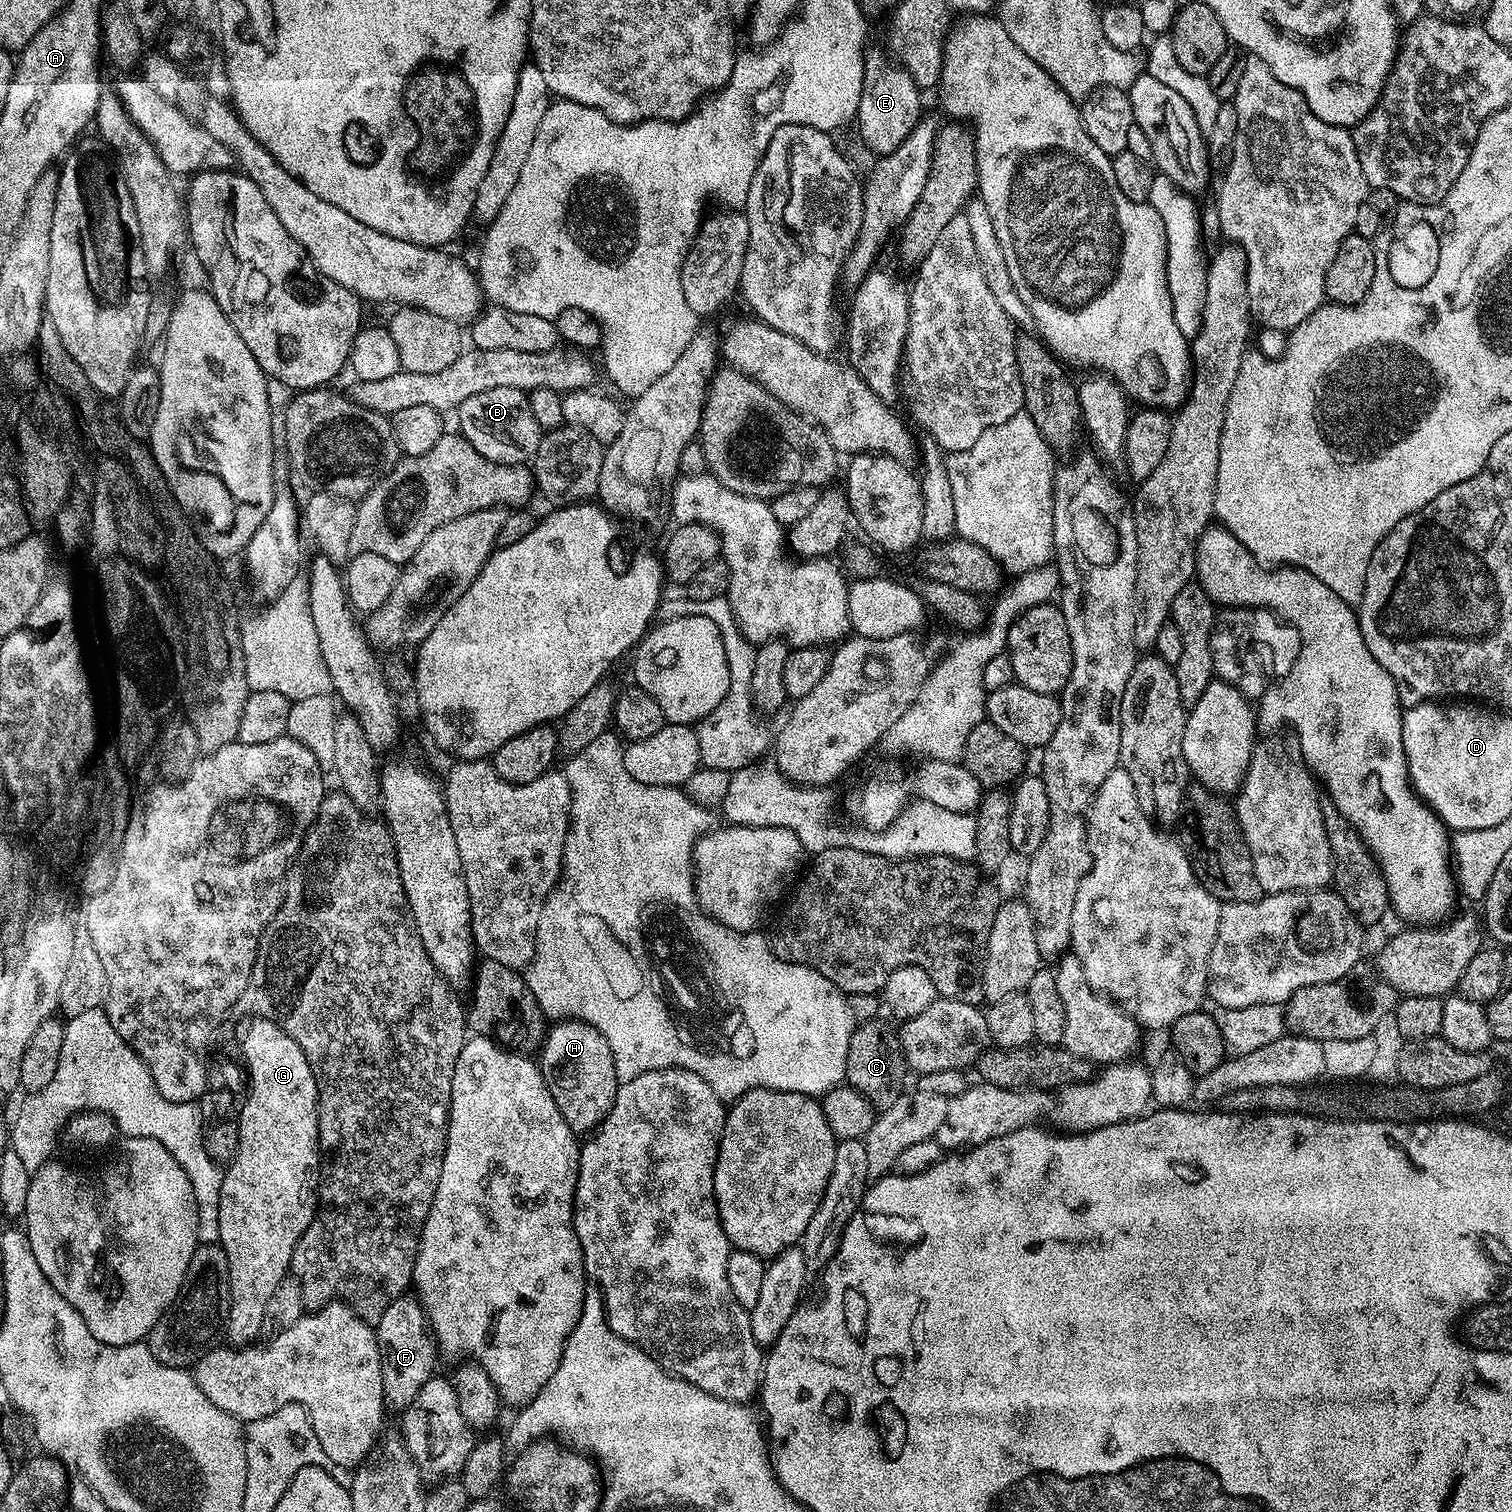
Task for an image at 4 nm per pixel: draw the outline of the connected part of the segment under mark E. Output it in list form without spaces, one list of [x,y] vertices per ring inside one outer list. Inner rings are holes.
[[[869,51],[865,55],[862,102],[858,102],[854,121],[854,128],[860,131],[861,142],[870,151],[876,152],[877,157],[889,156],[898,150],[898,146],[906,142],[906,134],[910,134],[910,130],[914,130],[914,126],[922,119],[922,90],[916,85],[916,77],[911,76],[907,68],[897,64],[891,55],[881,52]]]

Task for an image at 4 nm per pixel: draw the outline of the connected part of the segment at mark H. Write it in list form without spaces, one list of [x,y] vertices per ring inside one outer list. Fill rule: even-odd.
[[[581,1020],[553,1023],[538,1049],[538,1063],[558,1110],[562,1110],[562,1118],[573,1132],[587,1134],[604,1121],[610,1106],[614,1106],[618,1081],[610,1042],[594,1026]]]

